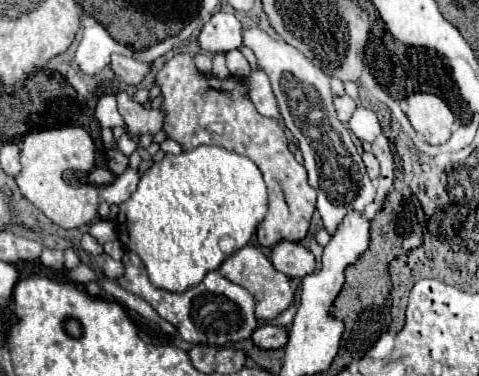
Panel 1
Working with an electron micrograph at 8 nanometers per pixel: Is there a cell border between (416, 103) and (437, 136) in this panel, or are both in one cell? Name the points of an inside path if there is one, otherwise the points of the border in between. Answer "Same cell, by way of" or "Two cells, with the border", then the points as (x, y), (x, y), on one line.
Same cell, by way of (426, 121)

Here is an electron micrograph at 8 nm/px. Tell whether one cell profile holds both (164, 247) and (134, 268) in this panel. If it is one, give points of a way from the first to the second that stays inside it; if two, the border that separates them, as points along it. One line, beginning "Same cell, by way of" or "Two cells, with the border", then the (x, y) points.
Two cells, with the border (126, 250), (136, 252), (139, 255), (143, 264), (145, 264), (149, 280), (153, 283), (153, 286), (170, 292)

